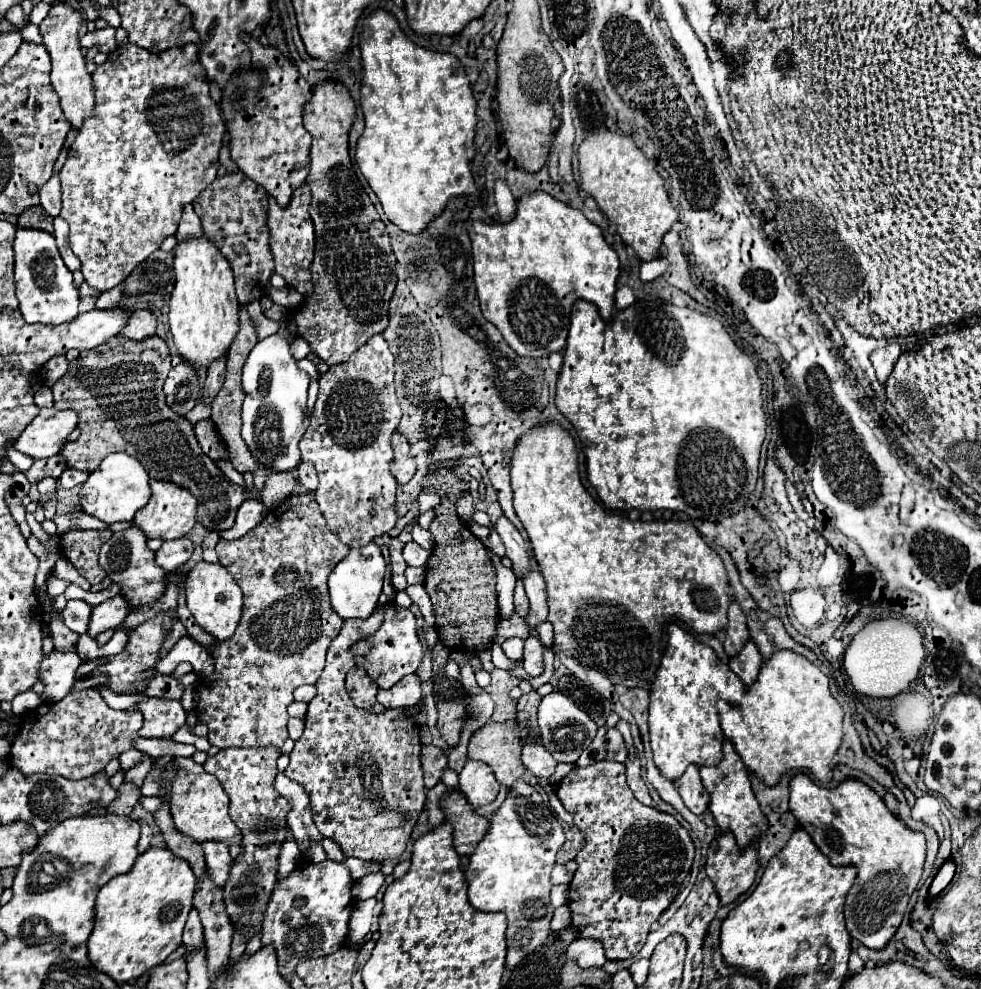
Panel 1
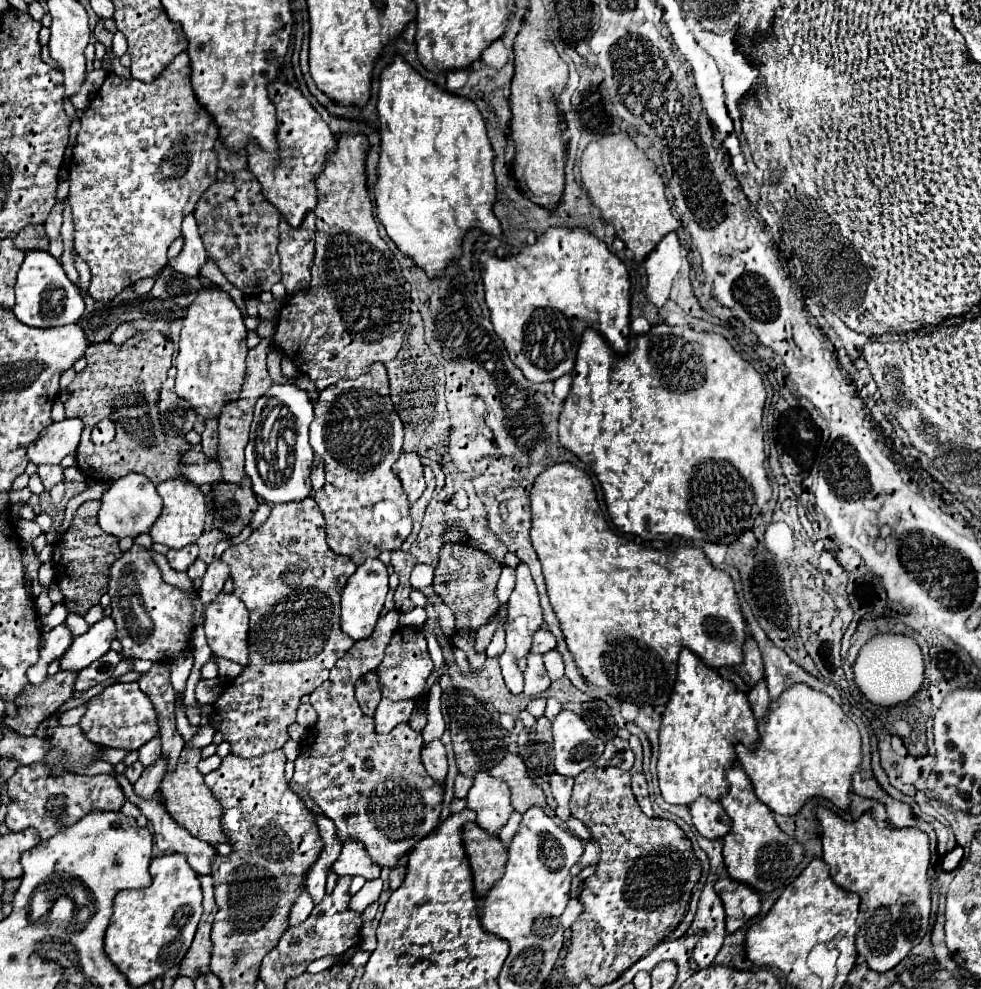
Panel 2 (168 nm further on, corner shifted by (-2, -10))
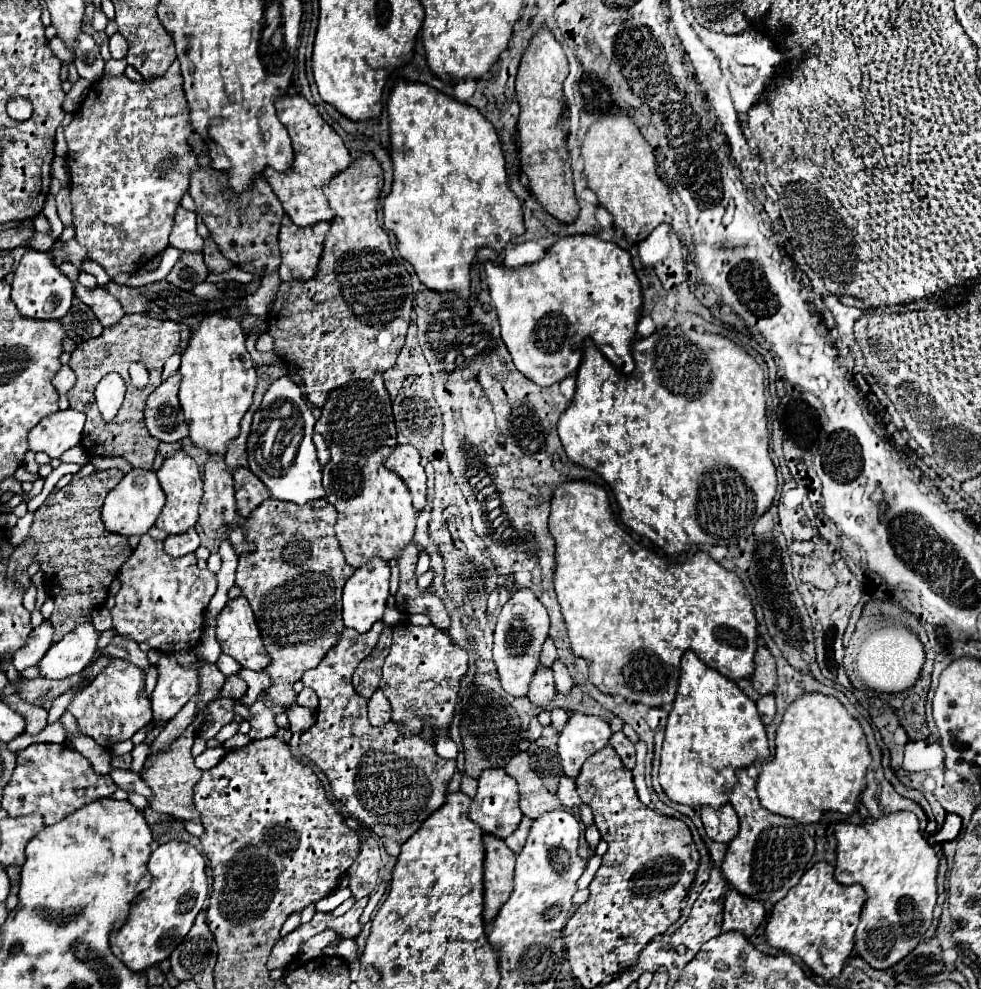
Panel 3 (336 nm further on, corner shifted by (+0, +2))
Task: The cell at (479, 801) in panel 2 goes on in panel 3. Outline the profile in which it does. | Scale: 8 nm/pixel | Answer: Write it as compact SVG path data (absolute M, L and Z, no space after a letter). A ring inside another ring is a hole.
M502 768L482 770L478 778L478 790L476 790L476 796L472 798L468 814L488 834L494 834L500 838L506 838L508 834L512 834L522 818L522 812L518 808L518 788L514 778L510 778Z

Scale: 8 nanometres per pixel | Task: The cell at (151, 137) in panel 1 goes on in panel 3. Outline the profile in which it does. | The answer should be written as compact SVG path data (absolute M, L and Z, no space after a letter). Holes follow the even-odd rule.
M174 60L164 76L156 76L152 80L134 82L124 74L102 76L90 86L80 110L74 114L74 120L64 128L68 142L66 162L70 168L74 238L110 278L120 272L134 272L142 268L168 246L174 214L180 208L182 196L188 192L190 174L200 168L198 156L188 144L192 134L194 128L182 88L178 60Z

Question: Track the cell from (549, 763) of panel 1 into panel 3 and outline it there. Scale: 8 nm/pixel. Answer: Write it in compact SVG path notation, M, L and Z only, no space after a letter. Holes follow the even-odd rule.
M562 776L562 778L560 778L556 796L558 796L558 800L562 802L562 806L568 808L574 816L578 816L586 826L592 824L592 812L590 812L590 808L580 800L580 796L578 796L578 792L576 792L576 784L574 784L572 778L568 778L568 776Z

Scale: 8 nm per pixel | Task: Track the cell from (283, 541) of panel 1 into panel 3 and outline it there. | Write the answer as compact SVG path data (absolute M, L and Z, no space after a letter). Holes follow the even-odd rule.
M268 498L244 524L246 542L254 544L254 552L240 556L236 586L240 586L254 610L256 624L270 656L270 664L264 672L272 678L272 686L262 690L258 700L248 706L248 736L252 740L268 738L278 732L274 718L296 704L294 682L298 682L306 670L322 662L344 630L340 598L354 568L344 560L332 528L334 522L336 510L324 498L310 500L302 506Z

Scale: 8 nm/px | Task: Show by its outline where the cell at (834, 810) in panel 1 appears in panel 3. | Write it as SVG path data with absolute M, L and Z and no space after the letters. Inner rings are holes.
M910 812L888 814L872 824L838 824L836 836L836 878L842 884L860 884L866 890L866 904L860 914L860 924L856 930L856 952L872 968L886 970L900 962L914 946L922 940L922 934L932 924L932 910L936 904L936 876L938 876L938 856L934 854L928 840L920 834L918 818Z

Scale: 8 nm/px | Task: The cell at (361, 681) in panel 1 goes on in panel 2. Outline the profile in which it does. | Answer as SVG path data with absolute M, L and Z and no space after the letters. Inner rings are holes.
M372 670L356 682L356 700L366 716L374 716L374 710L376 710L380 698L382 698L382 694L380 694L380 686L378 686L378 676Z

